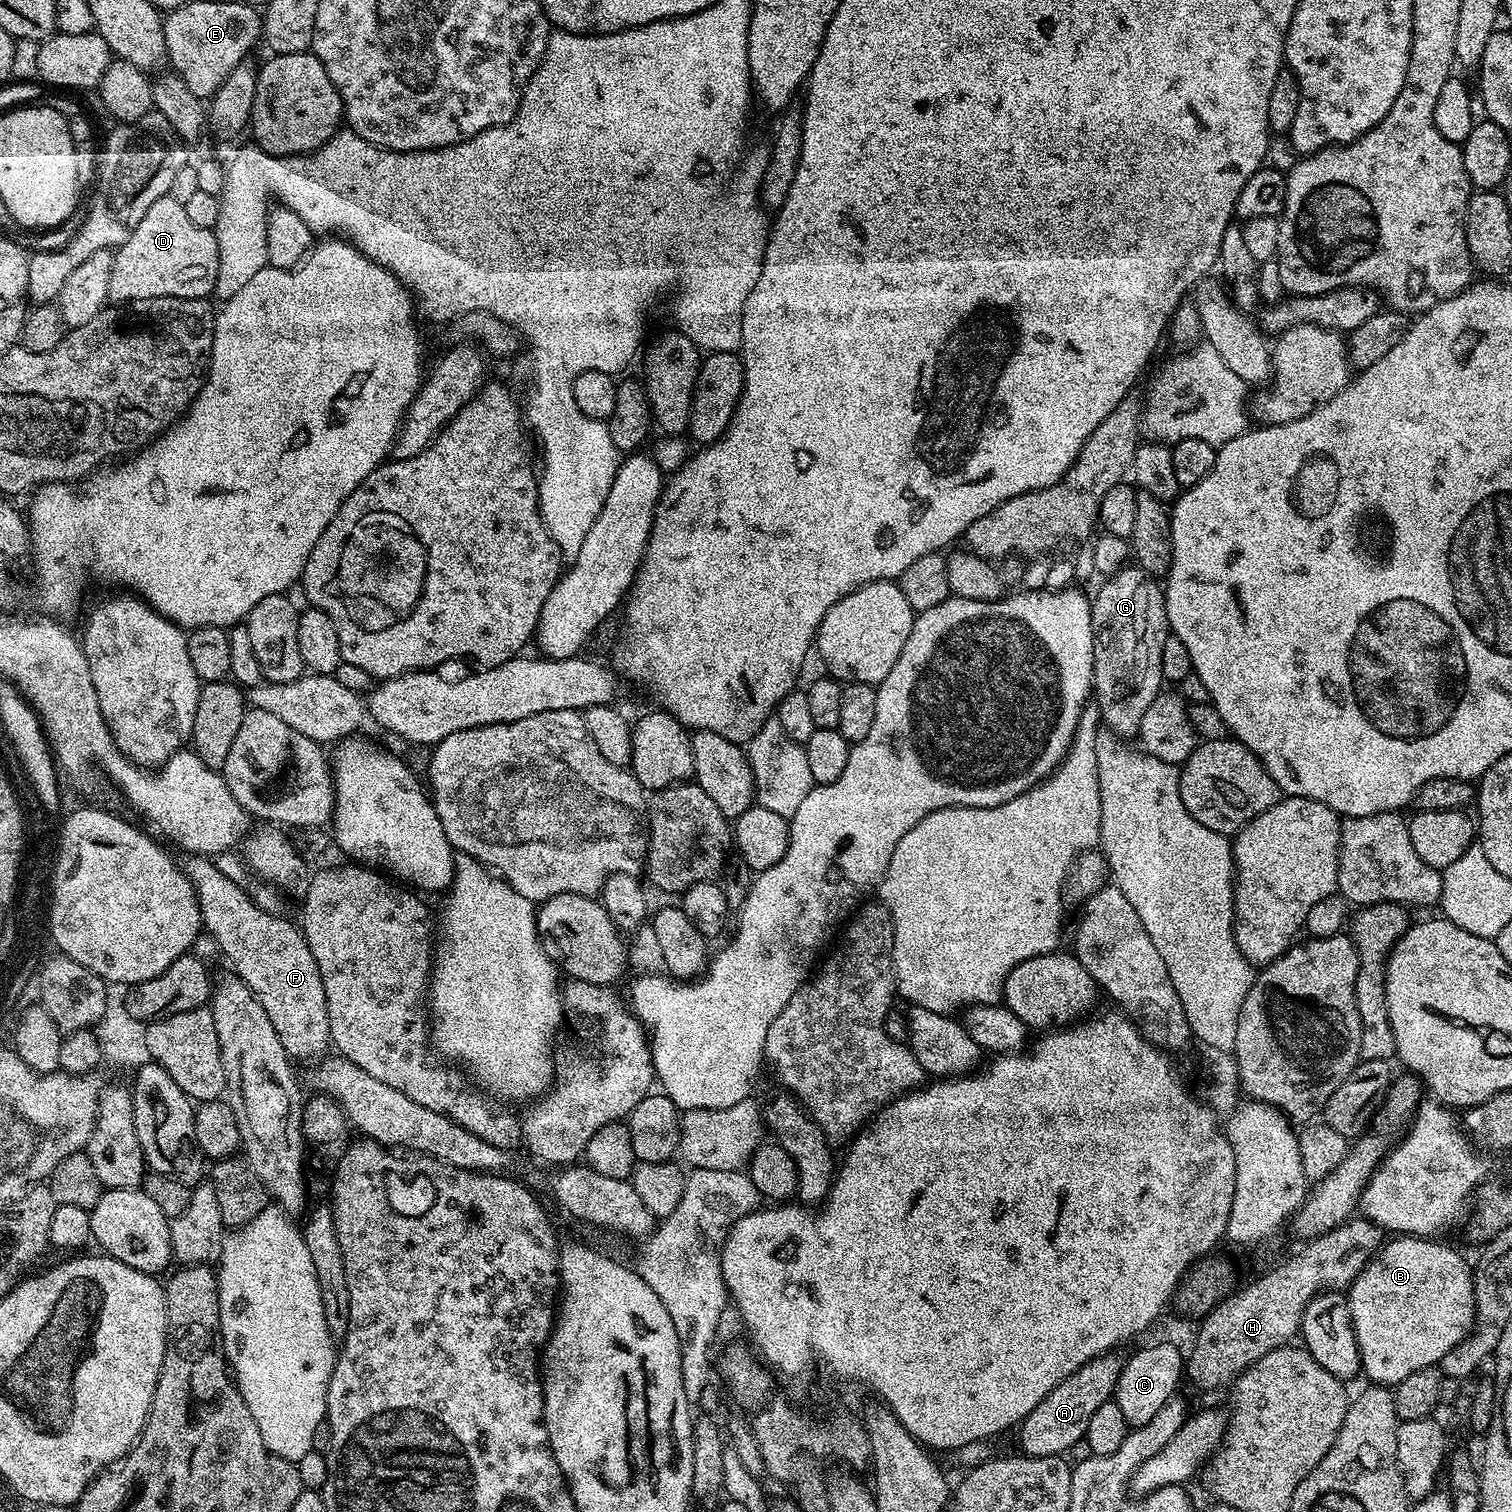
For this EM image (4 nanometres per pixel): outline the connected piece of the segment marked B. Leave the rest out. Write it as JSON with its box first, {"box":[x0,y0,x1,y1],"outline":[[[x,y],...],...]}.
{"box":[1346,1235,1476,1386],"outline":[[[1397,1235],[1346,1289],[1360,1367],[1373,1385],[1395,1386],[1414,1370],[1439,1365],[1442,1354],[1454,1350],[1472,1331],[1476,1317],[1473,1269],[1462,1253],[1440,1242]]]}

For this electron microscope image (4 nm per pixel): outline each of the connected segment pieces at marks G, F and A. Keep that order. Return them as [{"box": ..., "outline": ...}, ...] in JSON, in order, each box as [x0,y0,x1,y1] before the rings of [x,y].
[{"box":[1092,566,1170,738],"outline":[[[1126,566],[1121,572],[1107,577],[1096,592],[1092,606],[1092,686],[1094,703],[1100,707],[1101,721],[1123,738],[1135,737],[1142,726],[1142,714],[1150,710],[1150,702],[1161,695],[1160,684],[1165,683],[1162,674],[1162,642],[1170,634],[1168,615],[1164,605],[1164,589],[1139,566]]]},{"box":[182,854,330,1062],"outline":[[[195,854],[187,859],[182,867],[196,891],[203,931],[216,939],[221,954],[232,963],[231,971],[262,1004],[288,1055],[296,1062],[323,1057],[330,1048],[326,990],[303,931],[283,920],[283,915],[258,907],[237,881],[218,870],[215,859]]]},{"box":[1018,1354,1122,1456],"outline":[[[1116,1354],[1096,1356],[1086,1366],[1082,1366],[1070,1378],[1066,1378],[1030,1414],[1018,1425],[1020,1432],[1019,1451],[1026,1456],[1064,1456],[1077,1440],[1084,1438],[1086,1426],[1090,1426],[1090,1418],[1098,1406],[1113,1399],[1116,1383],[1122,1367],[1121,1357]]]}]

